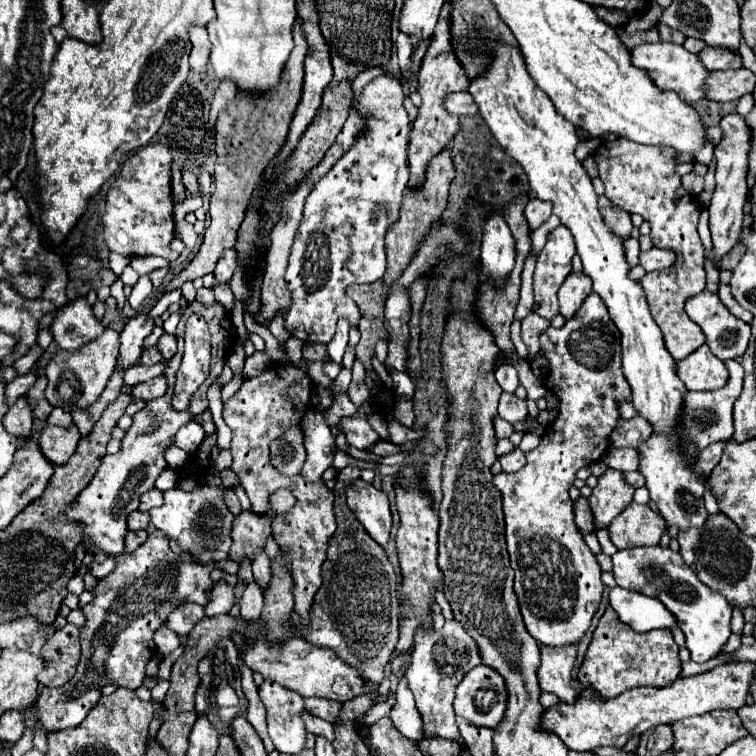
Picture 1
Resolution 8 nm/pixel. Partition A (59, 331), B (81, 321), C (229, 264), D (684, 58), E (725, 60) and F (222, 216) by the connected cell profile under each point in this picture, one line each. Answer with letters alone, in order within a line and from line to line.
A B
C
D
E
F

